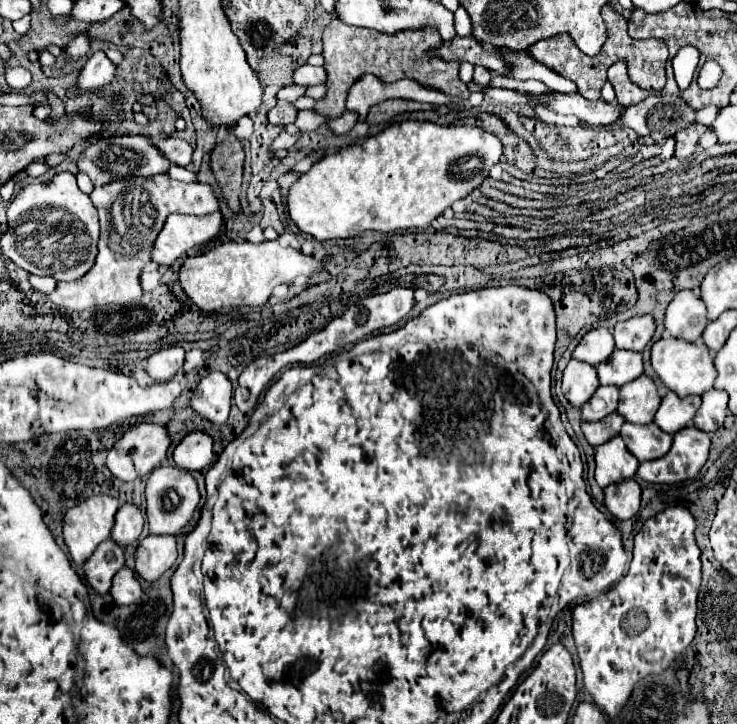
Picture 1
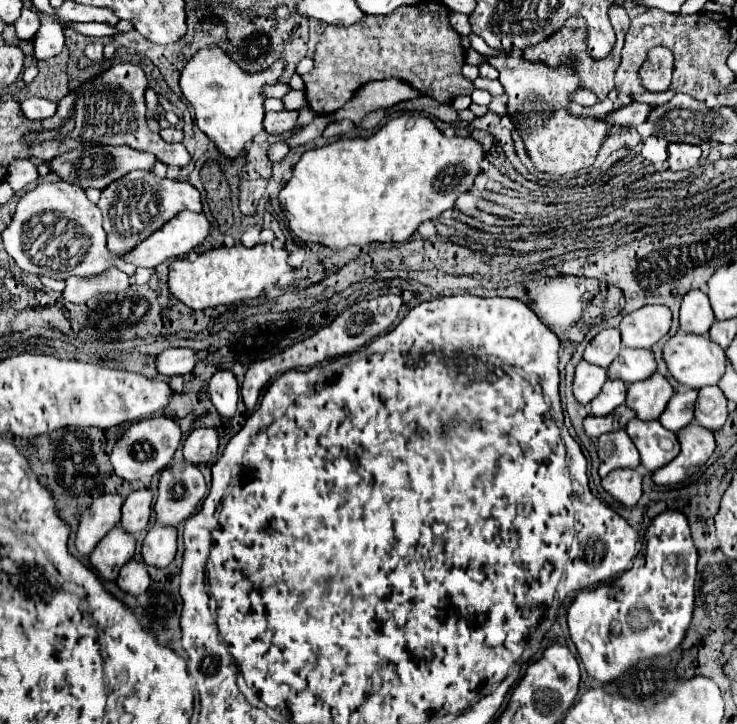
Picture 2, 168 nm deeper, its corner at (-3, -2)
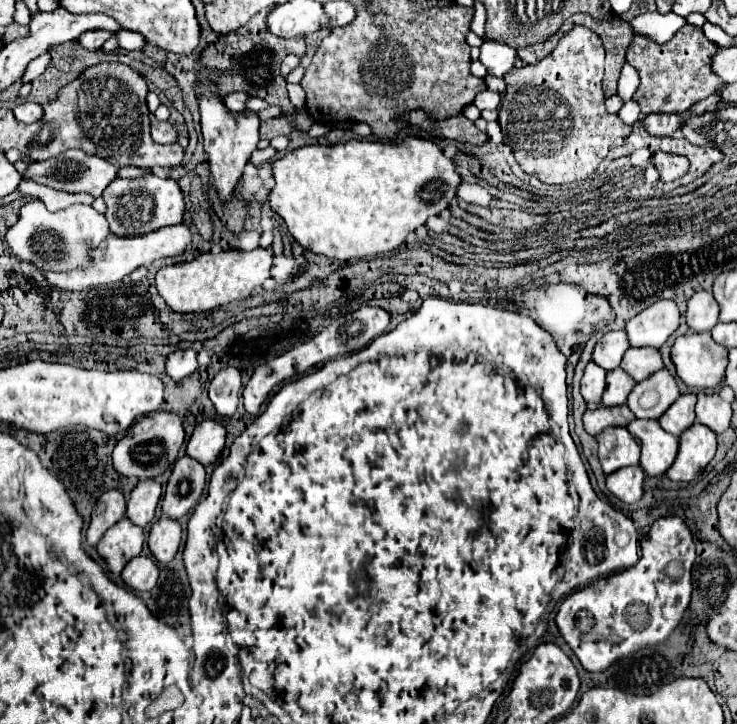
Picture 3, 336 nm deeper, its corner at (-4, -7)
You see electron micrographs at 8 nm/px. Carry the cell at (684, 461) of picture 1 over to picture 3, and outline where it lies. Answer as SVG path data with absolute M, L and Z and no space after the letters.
M694 422L684 434L680 436L680 450L674 464L668 468L666 476L674 482L690 482L696 478L700 470L708 466L708 462L716 454L716 434Z

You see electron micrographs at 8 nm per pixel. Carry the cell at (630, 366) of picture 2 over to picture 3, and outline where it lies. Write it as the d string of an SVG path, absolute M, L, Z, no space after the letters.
M644 346L644 348L628 348L622 364L620 364L636 382L642 382L644 378L648 378L650 374L658 372L664 368L660 352L652 346Z

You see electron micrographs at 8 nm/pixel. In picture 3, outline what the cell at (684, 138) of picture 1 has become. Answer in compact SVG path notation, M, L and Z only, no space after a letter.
M654 152L652 154L652 162L660 174L662 182L672 182L680 176L686 174L688 170L688 158L686 156L678 156L678 154L666 154L666 152Z

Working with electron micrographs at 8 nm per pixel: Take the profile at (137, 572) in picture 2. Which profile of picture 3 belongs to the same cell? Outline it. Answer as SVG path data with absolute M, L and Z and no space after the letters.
M136 556L132 558L126 568L122 570L122 578L124 582L136 590L136 592L146 592L146 590L152 590L156 586L156 580L158 580L158 566L152 558L148 556Z

